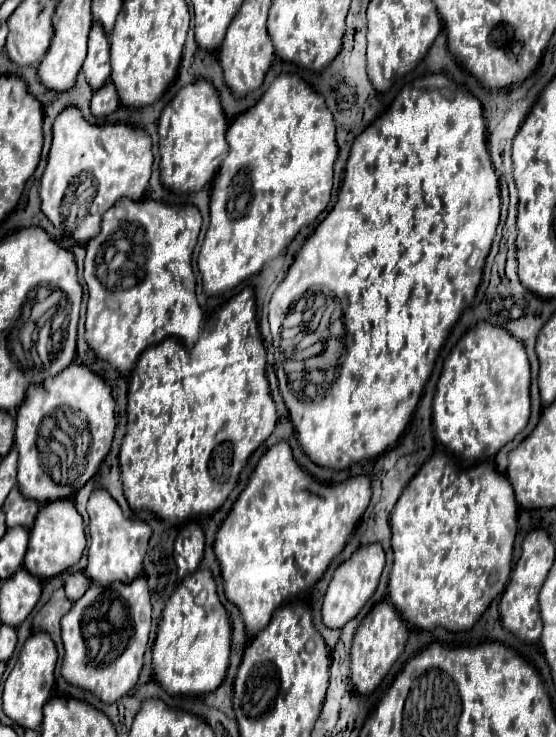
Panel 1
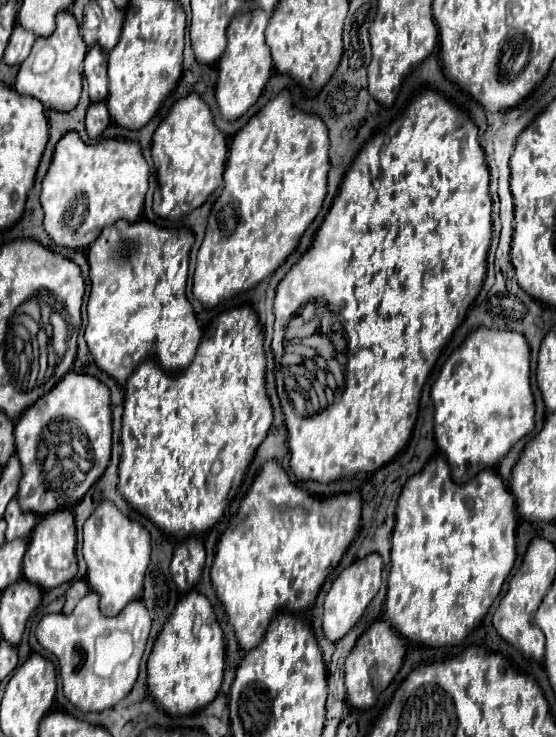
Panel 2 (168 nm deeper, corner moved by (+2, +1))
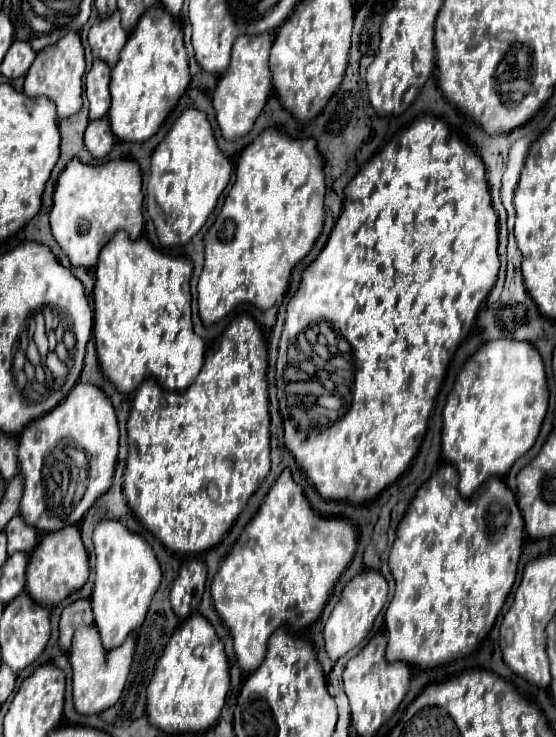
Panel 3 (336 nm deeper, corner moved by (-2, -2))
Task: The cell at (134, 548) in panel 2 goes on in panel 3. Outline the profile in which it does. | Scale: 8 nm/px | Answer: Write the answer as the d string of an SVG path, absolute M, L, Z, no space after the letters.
M103 520L97 524L95 534L95 588L91 594L91 608L95 614L95 626L101 636L105 652L121 646L125 638L137 632L147 616L153 594L157 592L163 572L155 558L153 548L139 536L129 532L119 520Z

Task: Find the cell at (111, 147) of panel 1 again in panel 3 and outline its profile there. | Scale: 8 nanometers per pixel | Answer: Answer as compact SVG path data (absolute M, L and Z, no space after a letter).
M73 158L57 180L51 210L51 230L69 256L73 266L87 270L95 268L101 248L113 238L115 232L129 232L131 240L137 240L143 232L143 174L137 162L119 158L107 164L89 166Z

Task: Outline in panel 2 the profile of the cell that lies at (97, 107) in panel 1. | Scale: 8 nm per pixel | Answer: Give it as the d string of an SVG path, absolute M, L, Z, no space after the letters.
M97 101L97 103L91 103L89 109L87 109L87 119L85 119L85 125L87 125L87 135L91 139L95 139L97 135L103 133L103 129L111 123L111 117L109 117L109 109L107 109L107 101Z

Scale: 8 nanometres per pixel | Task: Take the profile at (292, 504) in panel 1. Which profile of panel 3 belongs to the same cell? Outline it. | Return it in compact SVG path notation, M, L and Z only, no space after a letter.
M283 470L263 500L259 512L249 520L239 542L233 544L229 556L223 560L211 586L215 610L233 636L235 658L245 674L259 668L259 662L263 662L263 654L267 650L267 640L277 628L285 626L289 632L301 632L319 618L335 582L353 560L355 548L357 534L351 522L343 518L323 518L313 512L303 490L293 482L291 472Z

